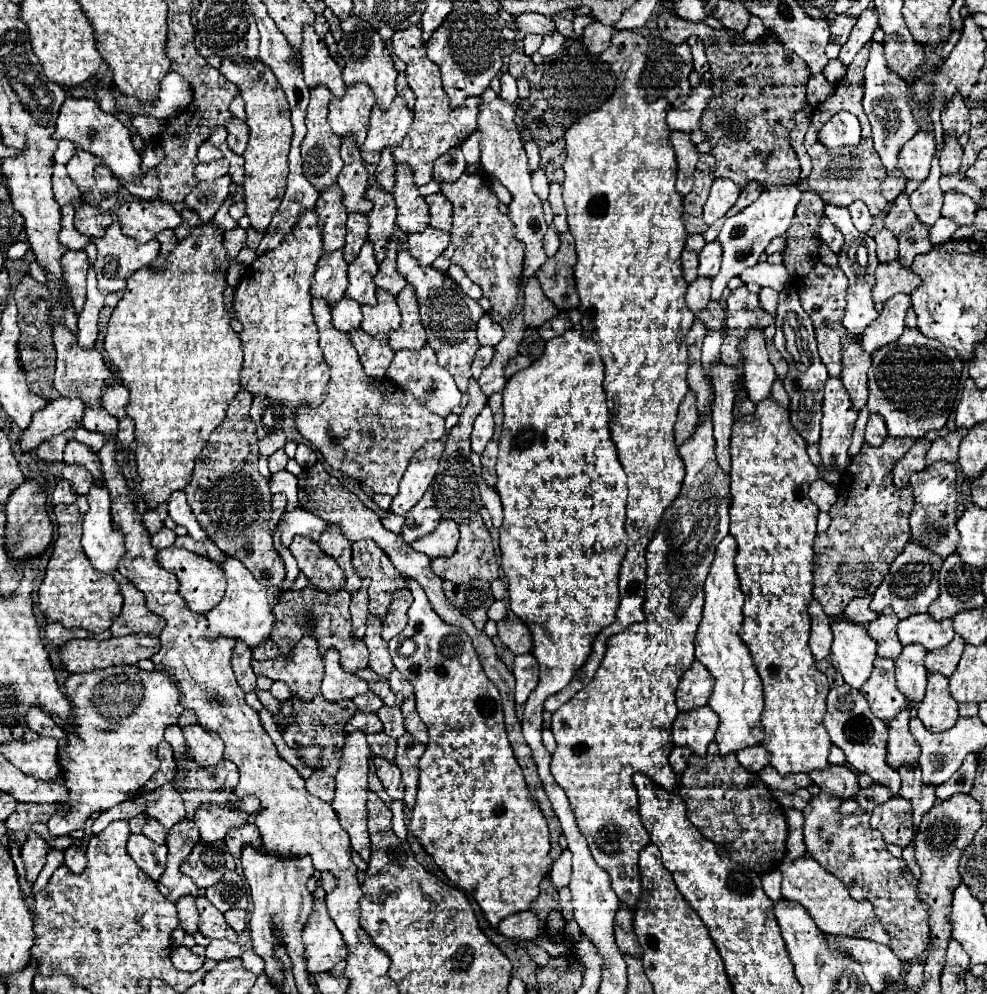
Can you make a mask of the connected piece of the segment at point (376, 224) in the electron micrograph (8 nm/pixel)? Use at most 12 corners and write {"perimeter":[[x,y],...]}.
{"perimeter":[[369,186],[373,202],[367,238],[375,258],[385,258],[385,246],[395,228],[393,194]]}

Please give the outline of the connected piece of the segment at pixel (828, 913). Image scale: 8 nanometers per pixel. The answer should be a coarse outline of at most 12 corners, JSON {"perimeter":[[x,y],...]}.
{"perimeter":[[813,858],[783,862],[783,898],[827,934],[889,944],[873,906]]}

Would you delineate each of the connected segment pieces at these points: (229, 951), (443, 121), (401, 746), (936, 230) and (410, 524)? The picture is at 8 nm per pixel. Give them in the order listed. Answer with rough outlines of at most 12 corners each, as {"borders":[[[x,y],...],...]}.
{"borders":[[[211,940],[205,956],[221,962],[241,958],[237,942]],[[421,28],[393,34],[417,96],[393,158],[431,182],[433,162],[477,130],[477,98],[451,108]],[[407,732],[397,740],[395,764],[405,784],[405,806],[415,804],[419,758],[425,746]],[[939,218],[929,238],[933,244],[943,244],[951,238],[959,224]],[[429,486],[407,512],[401,536],[411,544],[437,528],[441,516]]]}

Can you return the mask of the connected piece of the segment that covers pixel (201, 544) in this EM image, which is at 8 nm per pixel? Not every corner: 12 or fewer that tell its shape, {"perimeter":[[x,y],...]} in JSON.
{"perimeter":[[179,536],[175,546],[219,562],[227,556],[213,540]]}

